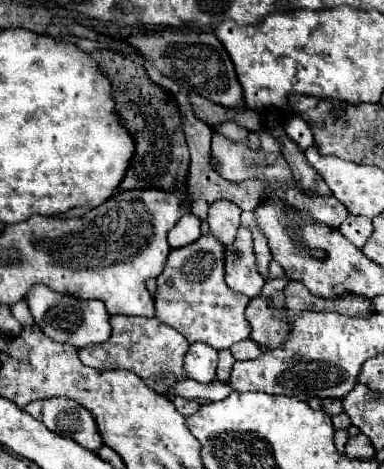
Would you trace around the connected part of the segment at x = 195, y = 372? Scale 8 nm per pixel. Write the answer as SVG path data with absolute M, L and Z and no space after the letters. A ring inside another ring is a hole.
M190 344L184 360L186 376L196 382L210 384L216 380L216 352L208 344Z

